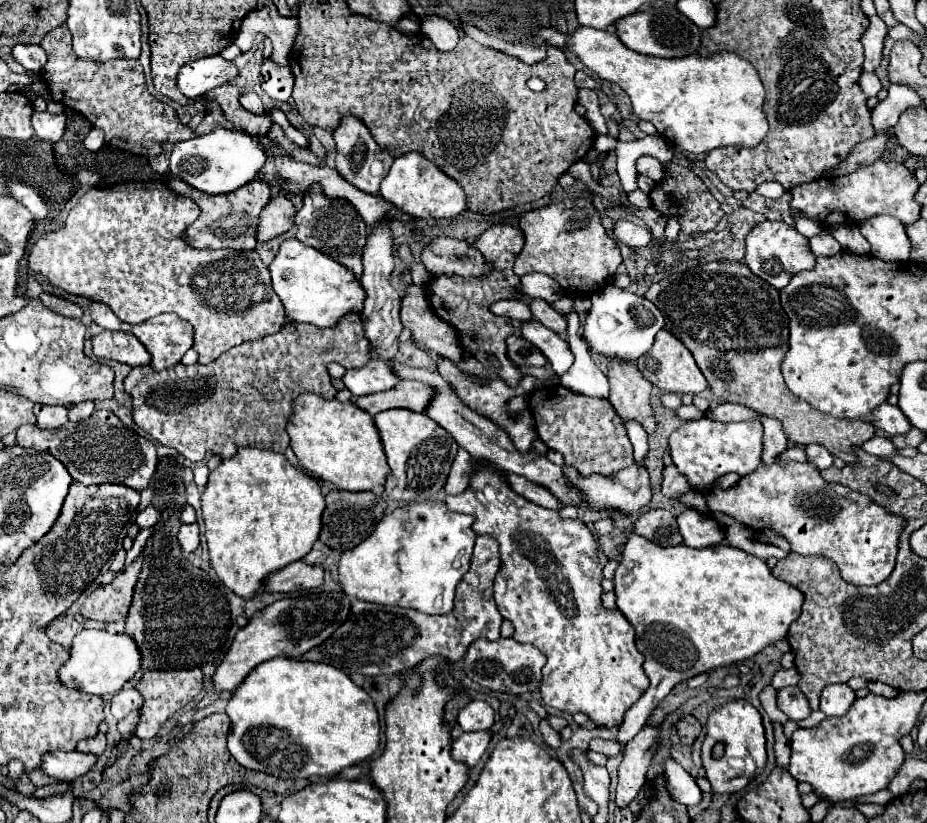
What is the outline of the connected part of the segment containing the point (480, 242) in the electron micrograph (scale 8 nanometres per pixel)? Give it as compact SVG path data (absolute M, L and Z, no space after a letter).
M509 224L491 226L473 242L473 246L479 248L483 252L483 256L493 264L493 270L487 276L483 276L483 278L433 276L433 280L425 286L425 292L431 292L429 298L435 308L435 314L439 314L439 318L443 318L453 328L459 330L463 350L467 350L473 358L477 358L491 372L497 372L497 378L503 380L505 384L511 384L511 388L517 388L523 378L523 372L507 356L505 340L507 340L507 336L513 334L511 318L491 314L489 306L503 298L521 298L521 294L517 292L519 278L513 272L513 262L515 262L517 254L521 252L523 244L525 244L525 236L523 236L521 228L515 228Z

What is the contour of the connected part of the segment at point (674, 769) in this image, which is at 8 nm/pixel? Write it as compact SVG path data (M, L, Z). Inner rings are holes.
M675 758L663 760L663 776L665 776L665 788L669 796L685 806L695 806L701 802L701 790L695 782L695 778L683 770L683 766Z

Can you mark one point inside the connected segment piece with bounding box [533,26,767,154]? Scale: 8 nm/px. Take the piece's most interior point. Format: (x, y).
(700, 102)

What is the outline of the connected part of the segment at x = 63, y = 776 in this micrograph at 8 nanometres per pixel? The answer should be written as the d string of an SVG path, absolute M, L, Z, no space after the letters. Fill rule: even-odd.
M77 750L73 752L49 752L43 756L39 770L55 780L65 780L73 782L81 776L85 776L91 766L95 764L95 756L91 754L81 754Z

